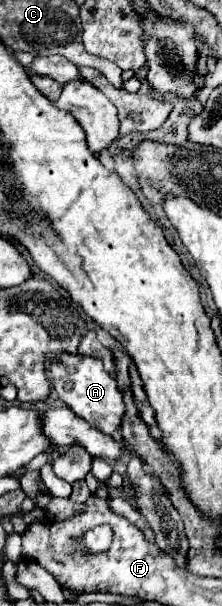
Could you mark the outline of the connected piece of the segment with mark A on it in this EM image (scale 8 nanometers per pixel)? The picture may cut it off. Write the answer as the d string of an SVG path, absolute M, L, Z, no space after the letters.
M61 352L53 356L53 360L49 362L49 378L57 396L77 416L83 416L83 420L87 420L89 424L95 424L95 428L103 428L103 432L107 434L117 432L121 424L121 416L123 416L123 400L121 400L121 392L117 388L115 378L111 378L105 372L103 362L99 358Z

